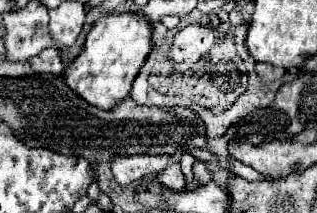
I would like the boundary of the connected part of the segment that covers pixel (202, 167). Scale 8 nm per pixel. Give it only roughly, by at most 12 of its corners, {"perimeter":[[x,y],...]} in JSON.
{"perimeter":[[195,162],[193,172],[199,184],[209,184],[213,172],[207,164]]}

